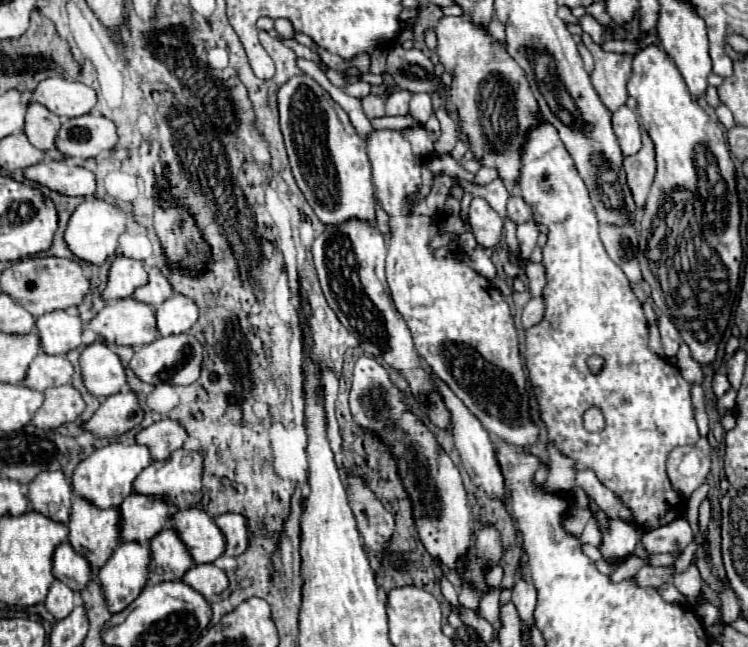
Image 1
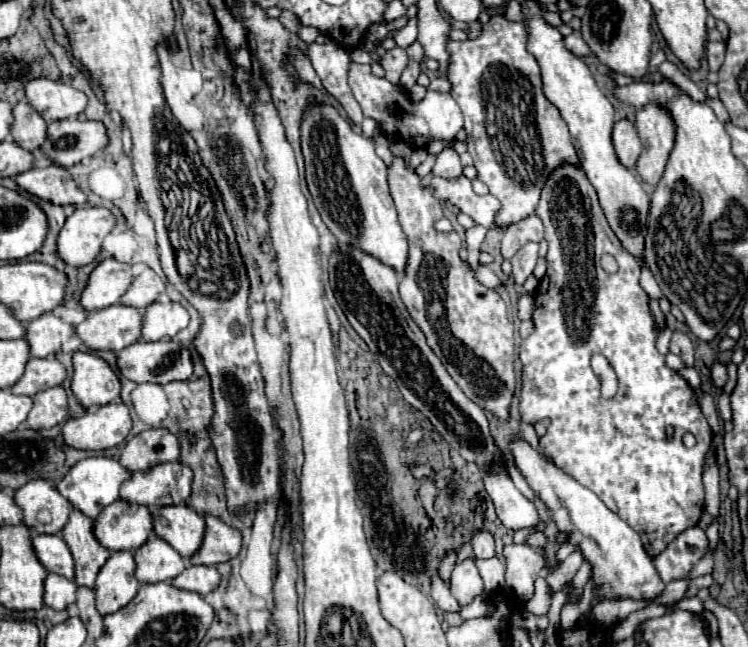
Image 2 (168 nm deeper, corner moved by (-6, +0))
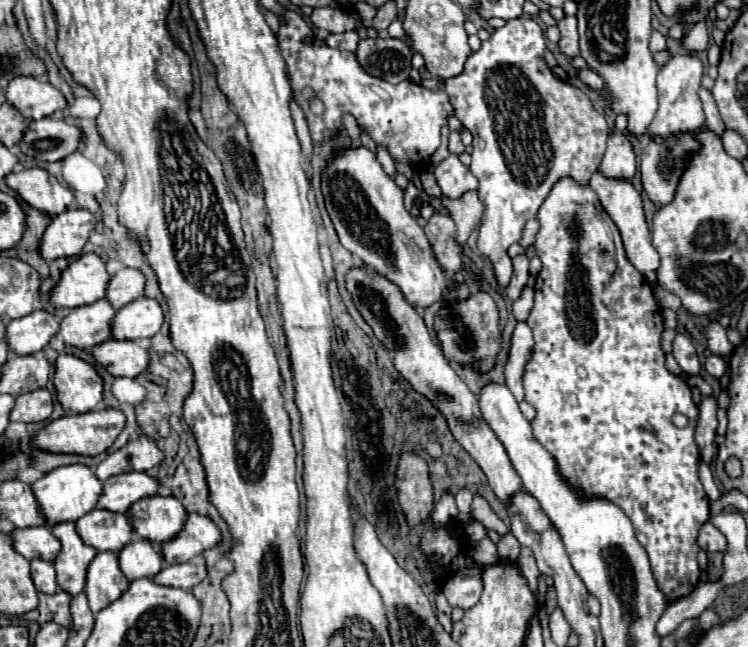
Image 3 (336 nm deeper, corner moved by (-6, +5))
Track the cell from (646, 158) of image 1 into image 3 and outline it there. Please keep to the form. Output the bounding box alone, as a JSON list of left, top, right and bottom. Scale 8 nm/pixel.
[648,53,706,137]

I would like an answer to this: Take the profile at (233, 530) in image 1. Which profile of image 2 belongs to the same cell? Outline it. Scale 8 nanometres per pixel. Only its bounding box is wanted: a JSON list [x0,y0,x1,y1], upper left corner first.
[190,516,242,564]

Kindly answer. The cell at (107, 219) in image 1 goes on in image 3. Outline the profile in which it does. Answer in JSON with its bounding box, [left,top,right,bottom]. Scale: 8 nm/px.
[38,209,96,261]

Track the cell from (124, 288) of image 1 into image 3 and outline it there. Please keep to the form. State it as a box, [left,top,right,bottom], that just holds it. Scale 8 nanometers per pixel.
[50,253,108,309]

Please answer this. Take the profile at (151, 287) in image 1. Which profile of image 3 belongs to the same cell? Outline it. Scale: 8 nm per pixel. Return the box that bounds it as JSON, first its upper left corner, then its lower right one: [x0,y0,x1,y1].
[106,269,146,309]

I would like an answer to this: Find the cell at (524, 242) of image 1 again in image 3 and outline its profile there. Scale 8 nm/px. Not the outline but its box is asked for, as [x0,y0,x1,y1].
[506,255,528,301]

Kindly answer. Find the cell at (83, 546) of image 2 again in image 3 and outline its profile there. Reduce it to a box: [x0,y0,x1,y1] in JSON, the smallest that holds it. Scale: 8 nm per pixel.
[52,523,96,595]

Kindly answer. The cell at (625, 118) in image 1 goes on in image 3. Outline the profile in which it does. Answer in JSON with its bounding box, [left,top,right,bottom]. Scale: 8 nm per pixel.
[598,133,636,181]

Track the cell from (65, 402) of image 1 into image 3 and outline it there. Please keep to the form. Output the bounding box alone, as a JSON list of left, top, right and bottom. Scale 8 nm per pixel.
[10,389,54,421]

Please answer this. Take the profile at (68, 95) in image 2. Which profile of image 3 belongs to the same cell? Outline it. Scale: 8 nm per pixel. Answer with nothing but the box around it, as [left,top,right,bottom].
[6,77,66,119]

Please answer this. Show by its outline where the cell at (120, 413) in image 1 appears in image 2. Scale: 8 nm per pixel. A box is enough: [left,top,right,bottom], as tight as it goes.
[62,402,132,450]

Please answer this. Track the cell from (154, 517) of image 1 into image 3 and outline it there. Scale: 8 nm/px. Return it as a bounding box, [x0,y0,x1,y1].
[76,509,132,553]

